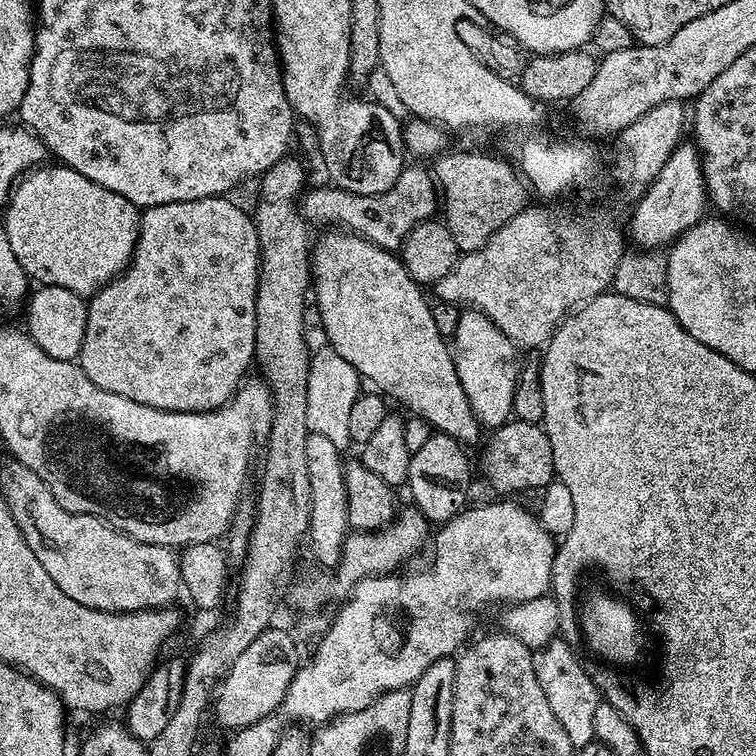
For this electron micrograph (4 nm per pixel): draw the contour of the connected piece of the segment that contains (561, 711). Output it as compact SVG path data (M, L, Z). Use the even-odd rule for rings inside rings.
M551 640L546 646L535 649L532 653L534 675L538 678L538 686L542 686L542 694L546 694L546 702L550 702L550 710L562 722L562 730L566 730L570 742L577 749L596 740L594 734L594 710L602 703L600 692L592 680L591 671L580 665L577 653L565 640Z

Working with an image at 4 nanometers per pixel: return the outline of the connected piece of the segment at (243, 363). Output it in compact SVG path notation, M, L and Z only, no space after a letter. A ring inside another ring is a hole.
M227 195L207 196L197 200L166 202L162 206L145 208L140 213L140 233L127 268L114 277L102 291L87 301L86 330L80 342L78 363L82 371L102 390L122 394L134 402L165 408L168 412L210 412L232 399L245 379L244 371L251 365L255 354L255 302L259 286L260 250L258 230L253 217L243 212Z

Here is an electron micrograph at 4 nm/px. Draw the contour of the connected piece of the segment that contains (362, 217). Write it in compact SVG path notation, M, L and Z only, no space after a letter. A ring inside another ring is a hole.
M404 167L398 174L398 182L382 194L354 194L345 188L327 187L309 187L303 193L302 215L307 223L343 226L351 235L360 236L388 252L396 252L404 245L413 226L433 219L438 212L438 184L427 167Z

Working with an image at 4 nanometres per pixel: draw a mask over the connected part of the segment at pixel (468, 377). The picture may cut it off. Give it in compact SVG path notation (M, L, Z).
M475 310L461 311L454 335L456 373L476 419L485 429L495 430L508 423L513 415L515 386L522 365L519 354L517 344L506 338L506 334L502 334L502 330L498 330L498 326L494 326L486 314Z

